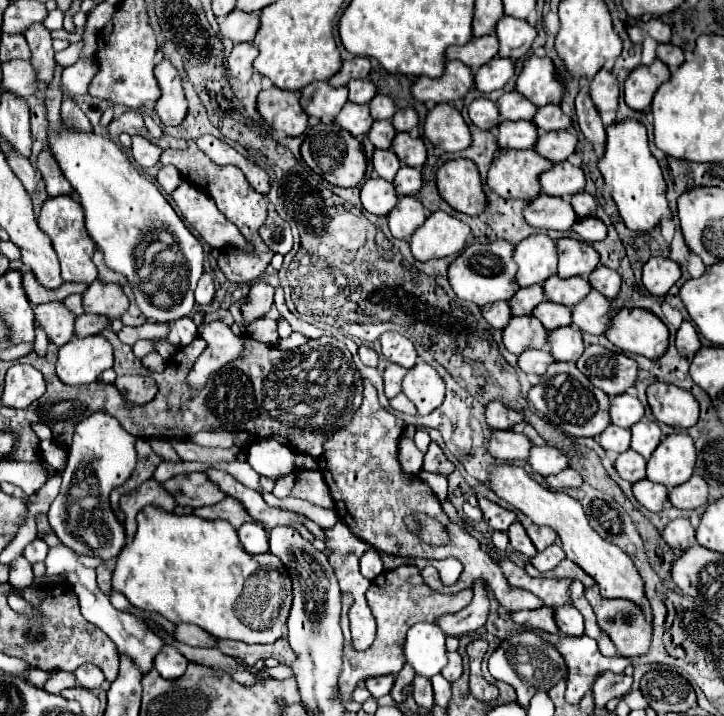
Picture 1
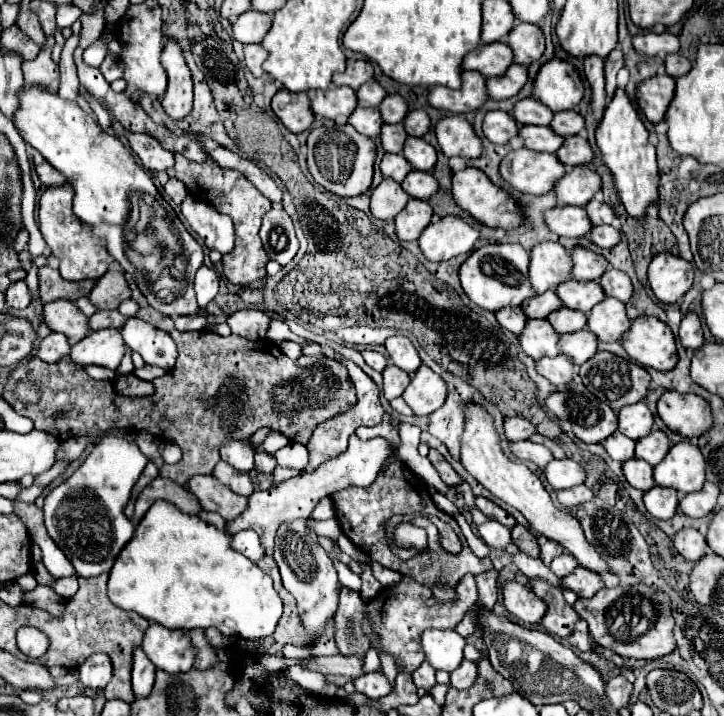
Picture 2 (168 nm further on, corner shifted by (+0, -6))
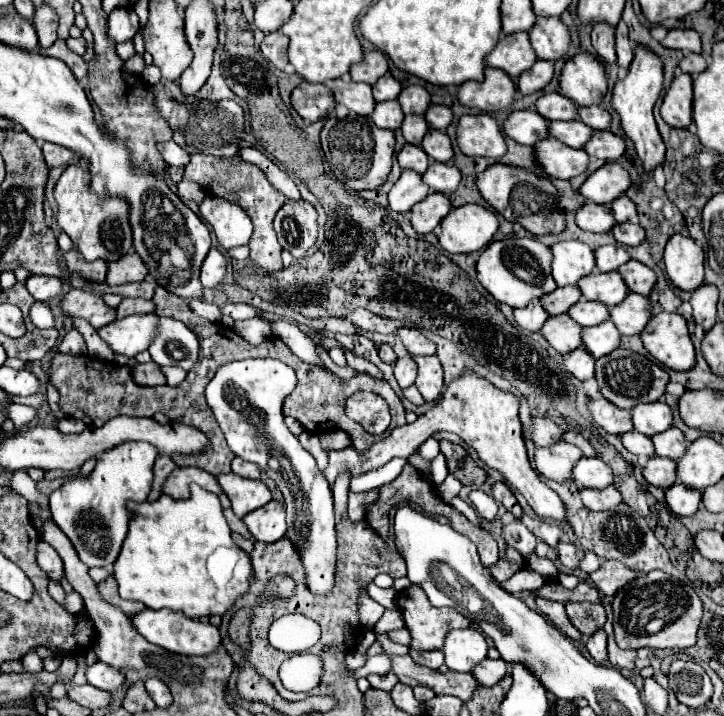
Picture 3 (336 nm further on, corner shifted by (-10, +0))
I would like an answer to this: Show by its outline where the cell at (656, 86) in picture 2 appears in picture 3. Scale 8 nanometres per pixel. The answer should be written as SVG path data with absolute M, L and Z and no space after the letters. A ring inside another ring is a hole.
M680 74L668 88L660 114L672 128L688 128L692 124L692 76Z

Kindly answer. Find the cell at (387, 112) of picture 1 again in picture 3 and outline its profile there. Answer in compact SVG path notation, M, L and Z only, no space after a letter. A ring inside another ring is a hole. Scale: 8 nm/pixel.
M414 84L414 86L408 86L400 92L398 102L402 104L402 110L406 114L424 114L426 108L430 106L430 94L426 92L424 86Z

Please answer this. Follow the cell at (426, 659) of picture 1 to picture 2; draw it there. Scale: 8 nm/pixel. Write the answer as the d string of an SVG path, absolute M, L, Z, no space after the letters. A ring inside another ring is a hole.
M426 630L420 636L422 652L434 670L452 672L462 662L466 640L454 630Z

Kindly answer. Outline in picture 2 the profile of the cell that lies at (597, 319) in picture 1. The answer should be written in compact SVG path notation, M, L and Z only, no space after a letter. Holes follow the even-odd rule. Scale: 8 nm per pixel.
M604 298L604 302L596 304L594 310L586 314L586 318L588 318L586 328L600 342L616 342L626 332L626 328L630 328L626 308L616 298Z

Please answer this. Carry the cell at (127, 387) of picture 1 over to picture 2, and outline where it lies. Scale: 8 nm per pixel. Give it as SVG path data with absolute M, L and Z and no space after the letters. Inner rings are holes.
M126 374L126 376L118 376L114 382L114 390L122 396L150 396L154 394L154 386L150 382L144 382L140 378L136 378L134 374Z

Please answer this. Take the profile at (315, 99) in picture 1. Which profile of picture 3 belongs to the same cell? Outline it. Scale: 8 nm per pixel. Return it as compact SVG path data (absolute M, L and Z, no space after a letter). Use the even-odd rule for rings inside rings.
M334 82L334 98L338 104L344 104L348 110L356 112L358 116L370 116L376 100L372 96L372 86L358 84L358 82Z

